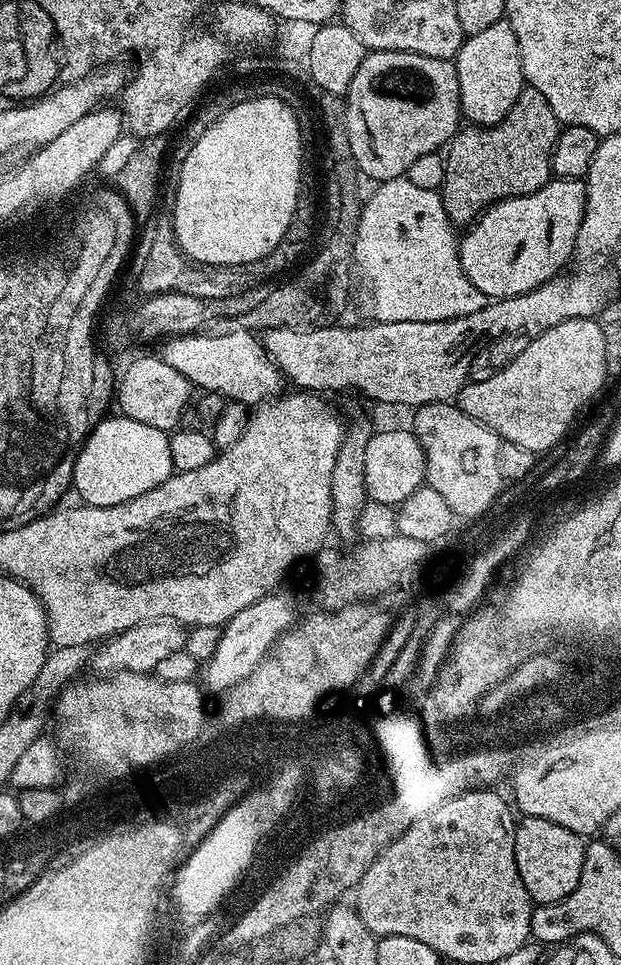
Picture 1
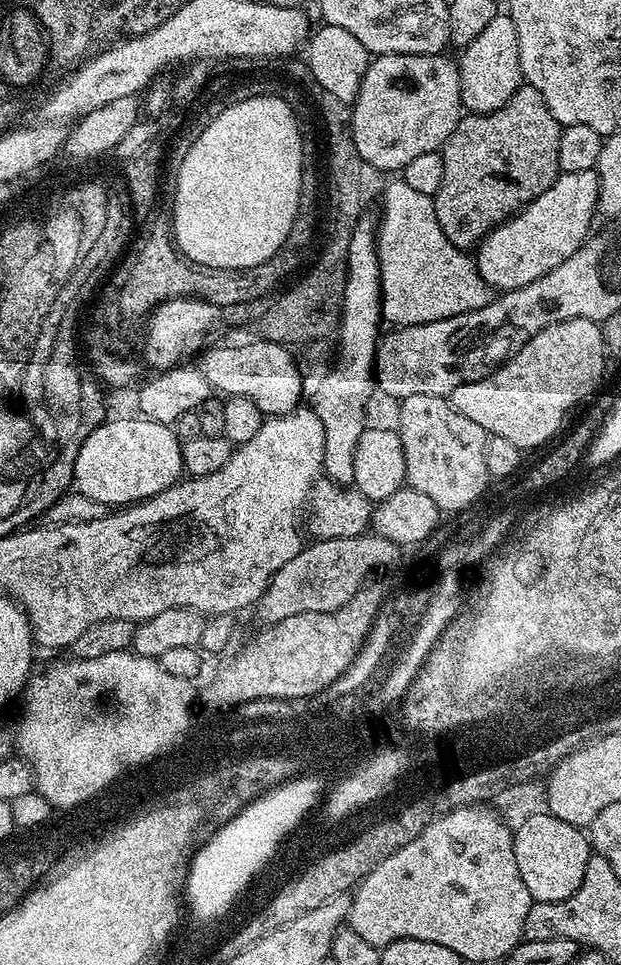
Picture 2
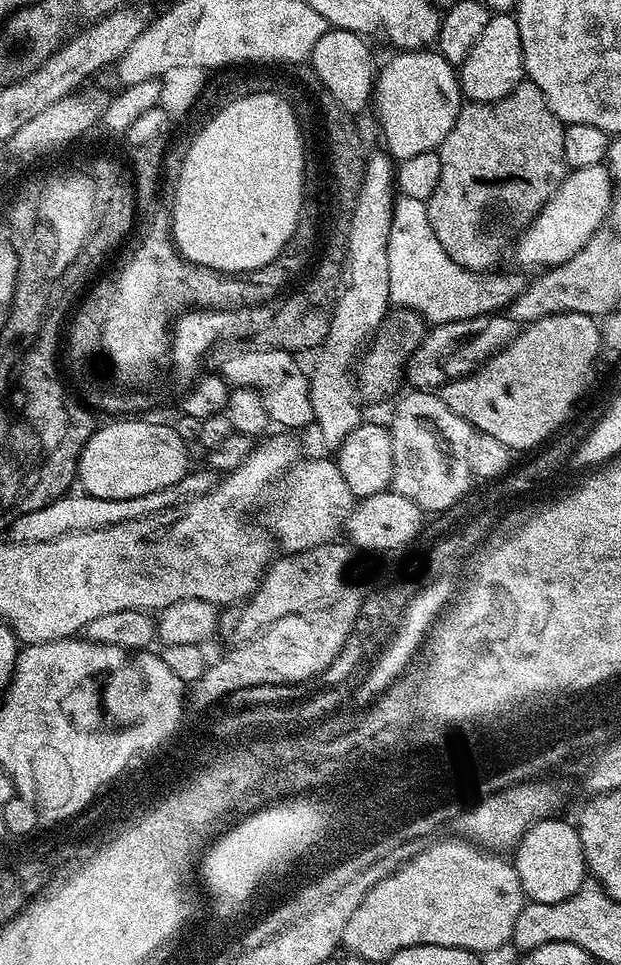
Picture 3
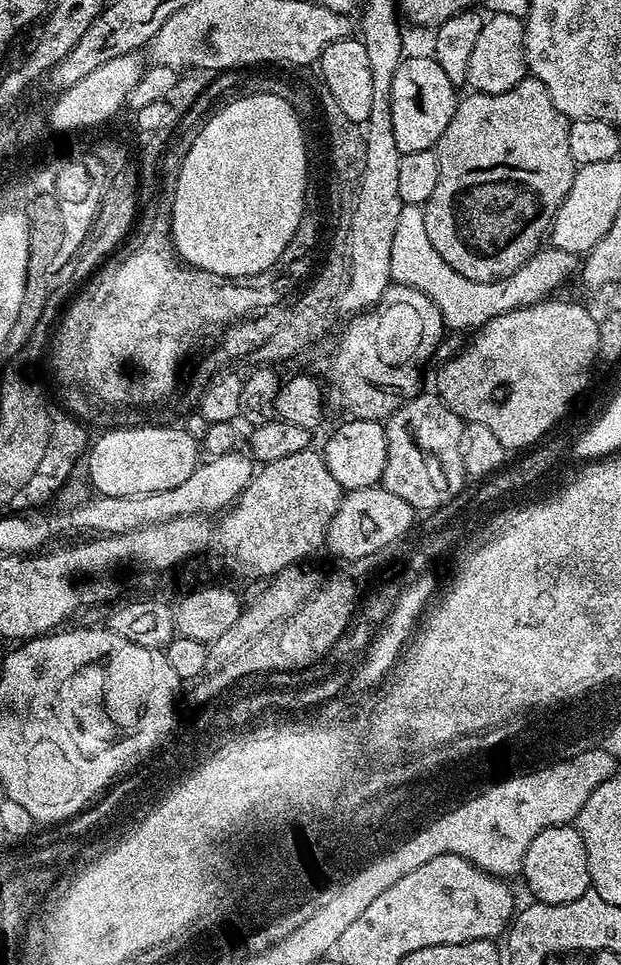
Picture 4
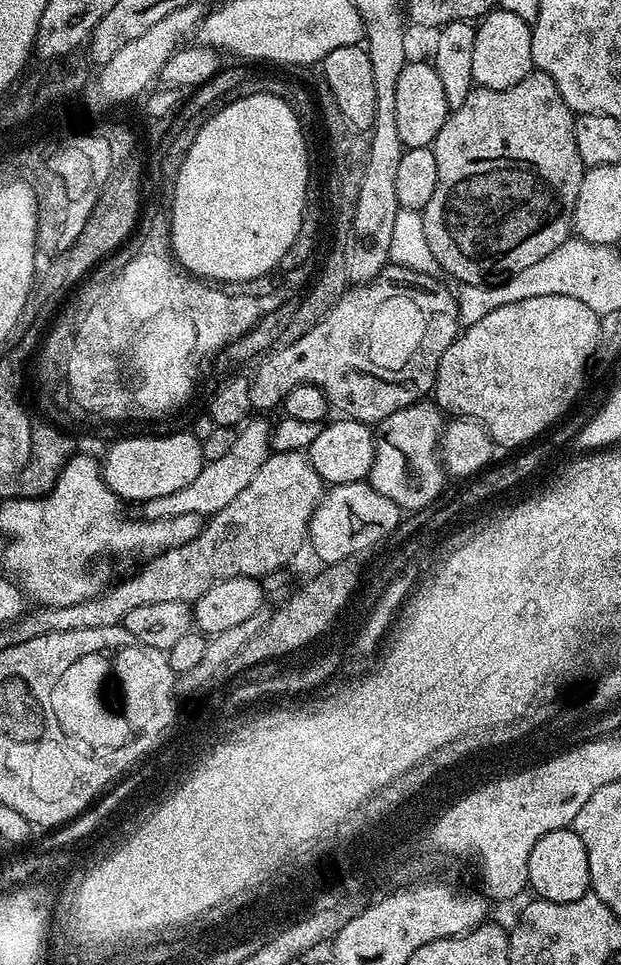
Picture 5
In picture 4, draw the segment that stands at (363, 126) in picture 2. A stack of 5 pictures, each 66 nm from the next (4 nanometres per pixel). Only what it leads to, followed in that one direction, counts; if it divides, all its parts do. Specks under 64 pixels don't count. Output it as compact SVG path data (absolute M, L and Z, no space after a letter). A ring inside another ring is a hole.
M431 55L412 56L401 60L390 86L390 118L394 124L394 142L400 153L435 149L442 130L450 126L450 118L458 103L457 85L446 78L442 66Z

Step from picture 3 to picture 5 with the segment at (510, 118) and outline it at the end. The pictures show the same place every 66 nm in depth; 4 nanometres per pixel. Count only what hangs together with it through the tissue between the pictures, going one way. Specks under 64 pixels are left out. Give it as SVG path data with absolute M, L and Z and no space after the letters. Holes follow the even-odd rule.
M533 70L522 82L514 82L514 86L506 86L506 90L490 90L489 88L473 87L472 93L462 102L462 106L449 111L442 130L438 130L436 139L430 147L434 154L434 162L438 162L438 183L434 185L434 194L430 202L422 210L422 230L426 230L426 246L430 246L430 254L434 254L436 268L446 275L460 280L461 285L488 286L493 282L510 279L518 270L526 270L533 262L546 258L546 254L558 250L562 242L573 235L572 211L576 208L578 186L582 186L582 178L586 165L578 154L578 142L574 138L576 116L566 106L562 94L558 94L558 86L554 86L554 78L550 74Z

